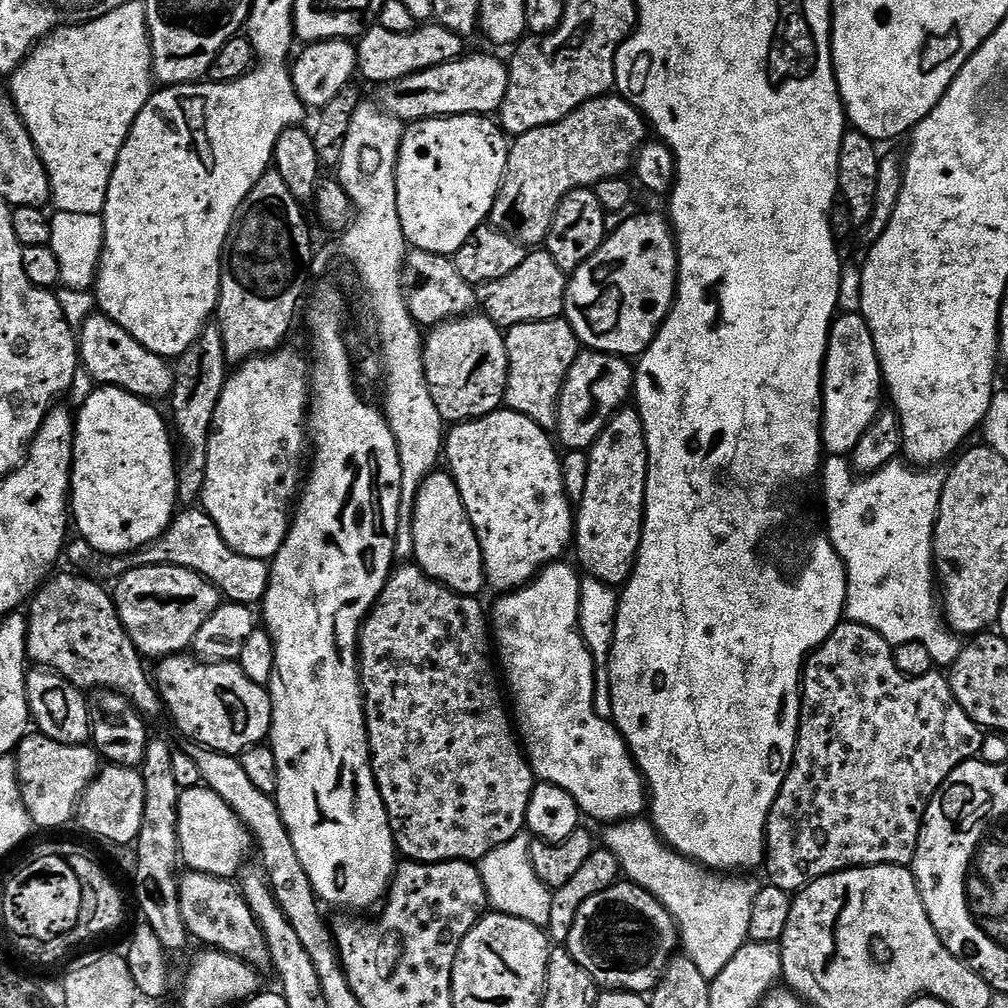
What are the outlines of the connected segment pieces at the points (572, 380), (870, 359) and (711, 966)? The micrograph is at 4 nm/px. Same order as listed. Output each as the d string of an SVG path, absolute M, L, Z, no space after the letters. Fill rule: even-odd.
M581 351L576 357L574 366L570 366L570 374L562 386L560 405L556 415L555 435L560 435L559 443L568 450L587 450L602 434L604 427L612 421L613 416L629 403L634 392L634 368L623 356L612 356L608 352Z
M852 310L845 316L837 315L832 321L832 329L828 331L828 349L824 355L824 403L820 413L820 438L824 441L824 450L828 456L847 457L854 446L858 446L858 438L866 434L874 418L882 411L880 392L882 396L880 359L870 334L870 326L859 311Z
M647 819L621 820L609 828L612 829L605 834L602 844L618 858L621 873L662 902L676 923L683 955L698 966L702 978L710 982L718 978L734 954L749 942L750 906L754 906L761 885L743 880L740 874L721 874L681 856L676 849L665 844Z

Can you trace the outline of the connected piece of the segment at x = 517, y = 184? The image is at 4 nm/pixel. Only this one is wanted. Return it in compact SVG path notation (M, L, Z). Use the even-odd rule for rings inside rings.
M609 94L586 102L550 126L515 137L504 183L492 207L491 227L525 246L543 245L562 198L575 188L592 188L600 180L624 176L649 136L650 125L644 113L623 96Z

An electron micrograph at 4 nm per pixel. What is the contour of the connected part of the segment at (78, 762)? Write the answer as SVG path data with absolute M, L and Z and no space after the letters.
M29 734L21 740L14 753L16 761L16 781L20 784L20 797L28 811L28 817L37 829L60 828L63 824L73 823L80 807L84 792L100 774L102 757L95 747L88 744L63 744L54 742L54 738L39 734Z

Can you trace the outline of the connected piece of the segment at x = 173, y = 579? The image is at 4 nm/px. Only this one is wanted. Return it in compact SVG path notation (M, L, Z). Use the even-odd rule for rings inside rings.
M173 564L135 568L119 577L118 584L120 589L114 592L116 611L129 638L144 658L175 656L191 649L198 630L202 630L202 622L206 622L222 603L220 589L215 584L197 572Z

